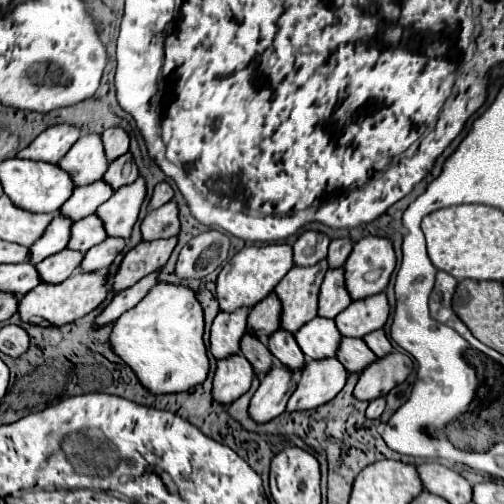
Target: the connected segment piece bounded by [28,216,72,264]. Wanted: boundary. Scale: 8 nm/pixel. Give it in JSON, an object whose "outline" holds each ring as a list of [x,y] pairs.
{"outline":[[[54,216],[54,220],[48,224],[46,232],[32,244],[28,246],[30,264],[38,264],[44,258],[60,252],[66,248],[66,240],[70,238],[70,220],[62,220],[60,216]]]}

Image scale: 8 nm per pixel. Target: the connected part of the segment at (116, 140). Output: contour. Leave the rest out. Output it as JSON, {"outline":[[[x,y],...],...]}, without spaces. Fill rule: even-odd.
{"outline":[[[108,128],[102,132],[102,144],[104,144],[104,154],[106,154],[108,162],[112,162],[118,156],[128,152],[130,138],[122,128]]]}

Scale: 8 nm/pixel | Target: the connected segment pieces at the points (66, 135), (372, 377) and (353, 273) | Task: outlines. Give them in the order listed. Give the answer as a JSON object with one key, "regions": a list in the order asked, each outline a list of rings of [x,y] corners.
{"regions":[[[[68,124],[50,126],[38,138],[34,138],[34,142],[28,148],[20,150],[16,156],[26,160],[42,160],[48,164],[56,164],[78,138],[80,138],[80,128],[76,126],[68,126]]],[[[390,354],[384,358],[378,358],[366,372],[362,372],[354,396],[358,400],[376,400],[380,396],[386,396],[394,386],[402,384],[408,374],[412,372],[412,360],[406,354]]],[[[366,236],[354,244],[344,264],[344,284],[352,300],[380,294],[396,268],[396,254],[390,240]]]]}

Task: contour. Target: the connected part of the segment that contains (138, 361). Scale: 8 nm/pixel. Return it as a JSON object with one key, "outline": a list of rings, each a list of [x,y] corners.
{"outline":[[[156,284],[134,308],[112,326],[110,348],[138,376],[150,394],[178,394],[198,386],[208,376],[208,356],[202,340],[202,306],[186,286]]]}

